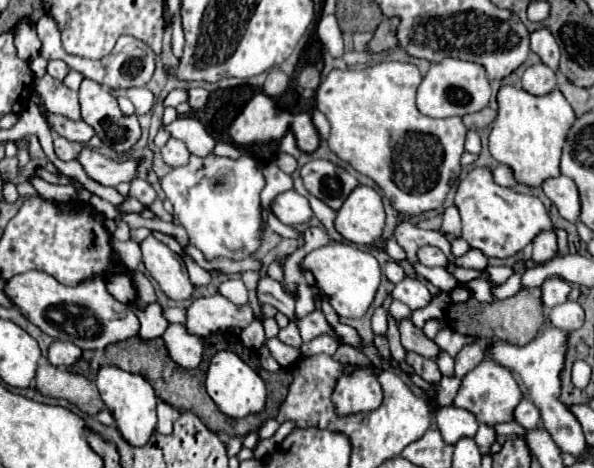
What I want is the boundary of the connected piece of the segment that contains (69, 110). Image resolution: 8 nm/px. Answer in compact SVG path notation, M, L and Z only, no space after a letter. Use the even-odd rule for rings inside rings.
M46 74L34 82L34 90L40 92L50 114L60 114L70 120L80 120L78 94L68 86L64 86L60 80Z

